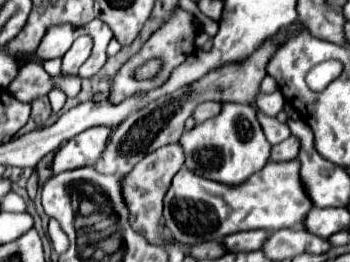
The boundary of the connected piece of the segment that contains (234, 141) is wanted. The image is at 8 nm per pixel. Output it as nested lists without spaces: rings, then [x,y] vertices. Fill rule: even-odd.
[[[224,105],[220,115],[186,131],[180,137],[180,145],[184,145],[184,165],[190,171],[224,185],[242,185],[248,177],[258,173],[270,161],[272,149],[256,117],[256,109],[248,105]]]

